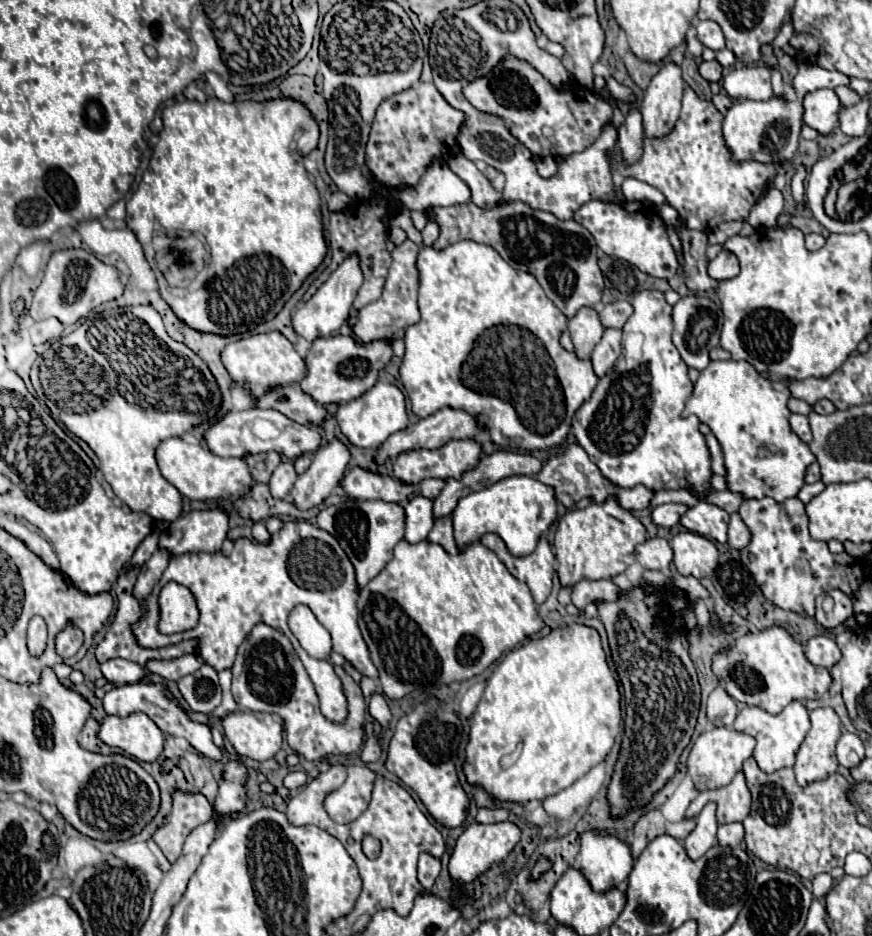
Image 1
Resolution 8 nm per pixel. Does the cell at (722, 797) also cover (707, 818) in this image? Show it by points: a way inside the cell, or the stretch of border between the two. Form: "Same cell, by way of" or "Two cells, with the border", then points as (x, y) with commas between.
Two cells, with the border (695, 819), (696, 816), (698, 816), (698, 814), (704, 809), (704, 806), (706, 806), (706, 804), (714, 803), (717, 806), (716, 820), (719, 826)

